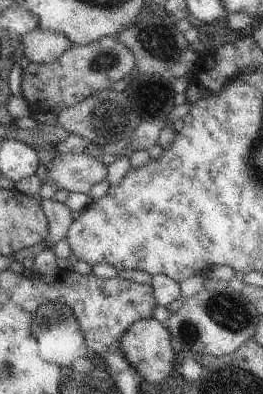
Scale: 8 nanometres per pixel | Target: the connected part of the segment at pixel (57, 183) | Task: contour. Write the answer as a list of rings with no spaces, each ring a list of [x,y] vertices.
[[[85,153],[58,154],[47,165],[47,177],[41,183],[38,197],[45,200],[52,200],[53,194],[56,191],[62,191],[62,189],[68,192],[75,191],[89,194],[90,189],[92,189],[94,185],[106,179],[106,174],[107,166],[101,163],[100,157]]]

